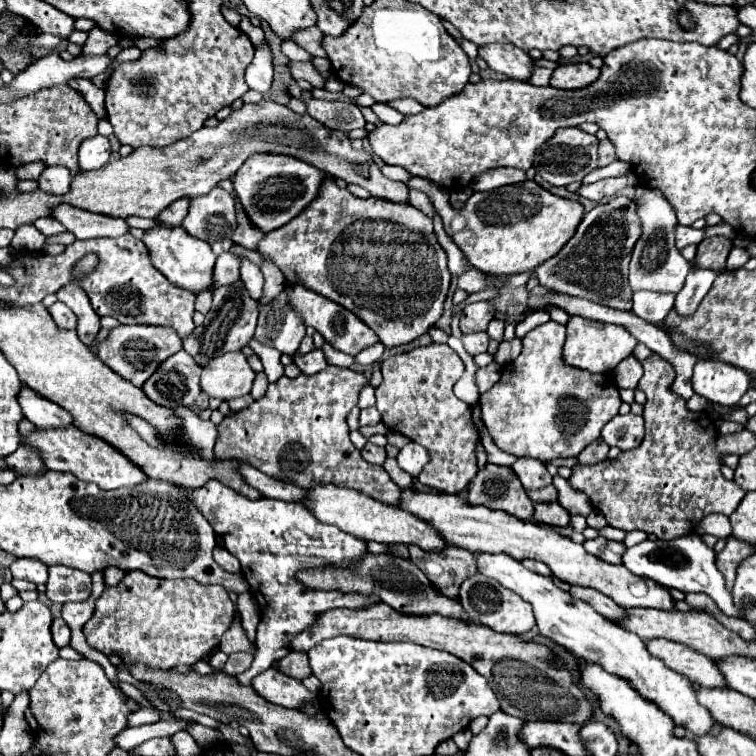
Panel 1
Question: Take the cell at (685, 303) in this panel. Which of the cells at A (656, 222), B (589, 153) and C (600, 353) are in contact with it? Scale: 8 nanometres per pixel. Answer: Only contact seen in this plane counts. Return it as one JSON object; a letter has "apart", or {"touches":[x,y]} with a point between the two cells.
{"A":{"touches":[683,280]},"B":"apart","C":"apart"}

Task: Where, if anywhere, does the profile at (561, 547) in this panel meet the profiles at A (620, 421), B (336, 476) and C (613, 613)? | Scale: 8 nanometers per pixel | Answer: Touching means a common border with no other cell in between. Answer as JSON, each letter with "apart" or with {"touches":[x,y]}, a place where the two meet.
{"A":"apart","B":{"touches":[400,498]},"C":{"touches":[602,593]}}

